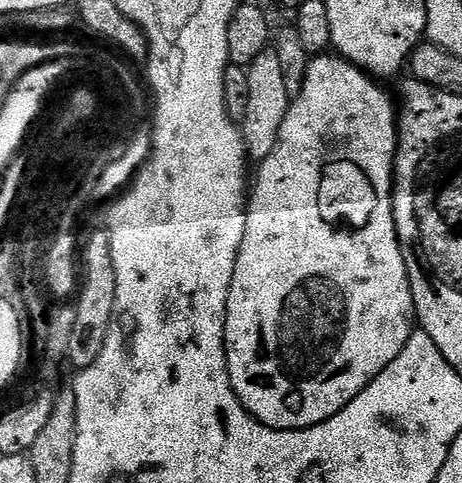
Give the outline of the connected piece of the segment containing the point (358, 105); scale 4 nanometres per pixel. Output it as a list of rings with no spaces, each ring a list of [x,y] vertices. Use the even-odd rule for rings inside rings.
[[[323,53],[317,57],[311,58],[310,67],[306,71],[306,80],[302,82],[302,88],[296,92],[291,98],[290,108],[284,117],[284,125],[280,125],[280,133],[276,145],[272,149],[272,153],[268,153],[268,157],[261,160],[258,171],[258,180],[253,180],[252,190],[248,195],[248,206],[246,208],[246,228],[244,229],[244,241],[240,245],[240,253],[236,257],[236,269],[232,273],[232,285],[228,289],[228,301],[226,302],[226,368],[230,374],[230,383],[234,386],[234,392],[238,394],[238,400],[241,401],[246,412],[253,419],[263,423],[266,427],[271,427],[274,431],[299,431],[300,429],[308,429],[312,425],[320,425],[324,421],[328,421],[328,417],[332,417],[336,413],[340,413],[340,409],[344,409],[344,405],[348,405],[348,401],[352,401],[357,397],[362,390],[368,386],[372,380],[380,373],[384,373],[384,369],[388,369],[388,365],[392,365],[392,361],[396,361],[396,357],[400,357],[400,349],[404,349],[404,345],[410,339],[410,332],[415,330],[416,316],[414,313],[414,298],[410,292],[410,278],[406,272],[406,262],[402,256],[402,247],[398,244],[398,234],[396,233],[396,225],[394,224],[394,200],[392,198],[392,184],[394,181],[394,152],[397,146],[398,127],[396,126],[396,103],[386,96],[386,91],[381,82],[375,81],[366,72],[355,67],[354,64],[346,62],[345,59],[334,53]]]

